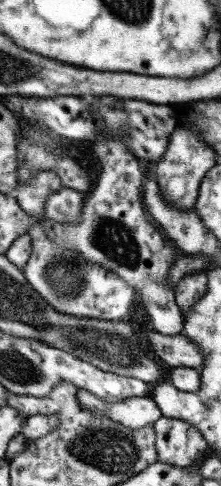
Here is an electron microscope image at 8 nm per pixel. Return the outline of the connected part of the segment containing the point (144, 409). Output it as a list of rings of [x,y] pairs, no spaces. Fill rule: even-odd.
[[[79,389],[76,392],[77,402],[96,414],[104,414],[109,420],[131,429],[153,425],[161,418],[161,411],[149,396],[127,397],[115,402],[105,402],[89,391]]]

